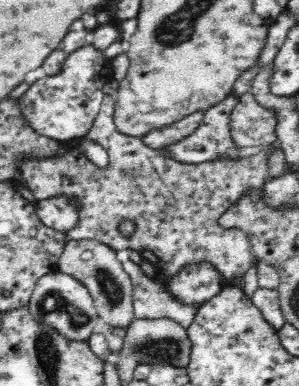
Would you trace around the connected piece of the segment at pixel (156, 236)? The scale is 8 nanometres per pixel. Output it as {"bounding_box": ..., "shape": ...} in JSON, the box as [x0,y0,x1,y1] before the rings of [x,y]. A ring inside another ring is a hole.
{"bounding_box":[18,95,282,329],"shape":[[[110,95],[103,96],[100,112],[96,115],[92,128],[85,134],[85,137],[103,146],[110,158],[110,166],[106,170],[97,168],[84,153],[76,147],[75,141],[65,141],[68,144],[67,153],[61,157],[54,157],[52,160],[22,160],[18,171],[21,180],[34,197],[40,200],[52,198],[67,198],[69,204],[73,204],[78,211],[78,220],[75,228],[67,234],[68,240],[89,239],[96,240],[101,244],[116,250],[116,257],[122,263],[124,271],[130,277],[132,284],[133,312],[135,318],[163,318],[175,320],[187,329],[197,314],[197,308],[185,306],[176,302],[174,297],[168,293],[168,289],[155,277],[149,277],[140,266],[128,260],[128,251],[140,253],[144,260],[159,270],[161,276],[174,276],[180,268],[192,262],[211,262],[226,280],[226,284],[232,278],[244,276],[244,272],[256,262],[248,236],[238,228],[226,229],[219,223],[219,218],[228,211],[245,194],[260,187],[266,182],[269,171],[269,156],[276,150],[282,150],[281,144],[268,144],[254,154],[236,159],[223,159],[201,164],[184,164],[171,160],[162,155],[162,151],[144,145],[140,137],[126,136],[114,124],[112,111],[116,100]],[[122,218],[131,220],[136,225],[136,232],[132,238],[123,238],[118,231],[118,224]]]}

